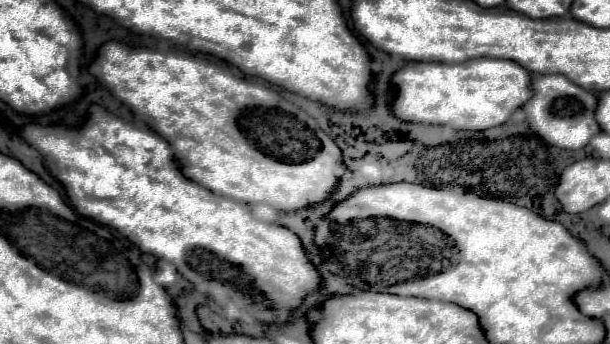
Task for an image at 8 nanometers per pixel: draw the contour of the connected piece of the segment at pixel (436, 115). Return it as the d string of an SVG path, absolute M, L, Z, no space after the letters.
M483 57L457 65L411 61L395 71L391 81L397 87L397 95L389 111L399 121L449 125L465 131L483 131L505 123L531 97L529 73L521 65L505 59Z

